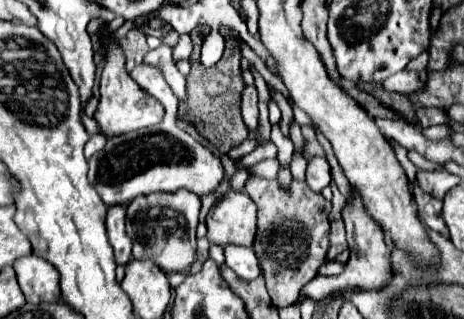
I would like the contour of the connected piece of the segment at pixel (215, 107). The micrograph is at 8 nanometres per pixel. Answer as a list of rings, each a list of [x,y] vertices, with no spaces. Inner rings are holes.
[[[200,25],[191,32],[193,42],[193,52],[191,52],[191,72],[187,76],[187,100],[185,100],[185,108],[181,108],[181,112],[177,114],[177,120],[189,122],[197,128],[197,132],[209,142],[213,144],[219,152],[229,152],[233,146],[241,144],[249,132],[245,130],[243,122],[241,122],[241,114],[239,114],[239,100],[241,100],[241,90],[245,88],[241,74],[239,74],[239,58],[241,58],[241,50],[239,50],[239,42],[233,38],[227,38],[227,46],[225,46],[225,54],[223,58],[213,66],[213,68],[203,68],[203,64],[199,62],[199,48],[201,48],[201,40],[203,34],[210,29],[208,25]]]

